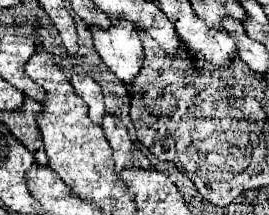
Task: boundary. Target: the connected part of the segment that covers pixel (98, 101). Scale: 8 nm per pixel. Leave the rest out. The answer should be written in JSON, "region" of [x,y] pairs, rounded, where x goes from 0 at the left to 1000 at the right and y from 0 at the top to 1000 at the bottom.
{"region":[[[275,353],[260,381],[268,381],[283,437],[327,484],[335,558],[372,577],[372,558],[387,558],[387,530],[394,530],[394,512],[387,512],[387,447],[379,447],[372,391],[349,381],[327,353]]]}

